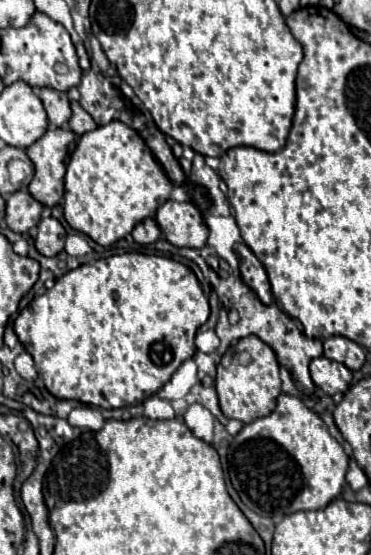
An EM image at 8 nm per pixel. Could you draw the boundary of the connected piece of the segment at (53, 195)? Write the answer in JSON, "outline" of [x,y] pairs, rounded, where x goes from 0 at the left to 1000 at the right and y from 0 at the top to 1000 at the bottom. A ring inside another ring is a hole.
{"outline":[[[135,229],[119,247],[108,247],[97,258],[86,258],[70,276],[81,283],[81,290],[92,294],[92,323],[75,333],[81,351],[113,366],[119,373],[146,373],[173,359],[173,312],[178,312],[178,297],[189,286],[189,276],[205,265],[205,243],[178,232],[178,229]]]}

